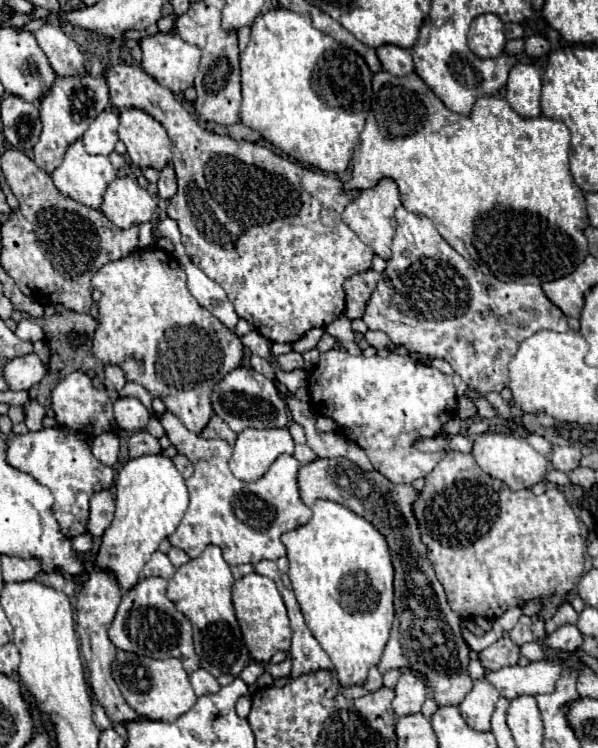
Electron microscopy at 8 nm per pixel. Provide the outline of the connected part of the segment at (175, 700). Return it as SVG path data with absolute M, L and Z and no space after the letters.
M118 650L116 660L112 662L112 678L116 680L124 700L138 712L140 718L146 720L176 722L184 712L188 712L196 704L196 694L178 658L156 660Z

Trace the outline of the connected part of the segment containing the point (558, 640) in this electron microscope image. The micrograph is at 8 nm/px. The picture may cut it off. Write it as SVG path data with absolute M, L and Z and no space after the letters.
M560 626L556 632L546 636L546 642L552 648L560 648L560 650L574 654L582 648L582 634L576 626Z

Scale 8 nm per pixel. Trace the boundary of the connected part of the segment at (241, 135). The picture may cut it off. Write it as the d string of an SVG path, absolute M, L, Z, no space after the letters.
M208 122L206 128L212 130L212 132L216 132L216 134L230 136L230 138L234 138L234 140L246 140L246 142L258 142L258 140L260 140L260 134L254 132L254 130L250 130L250 128L244 126L242 122L232 124L232 126L220 126L220 124L216 124L216 122Z

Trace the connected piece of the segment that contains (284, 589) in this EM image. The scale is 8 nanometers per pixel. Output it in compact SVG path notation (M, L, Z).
M262 560L254 568L256 568L258 574L272 578L276 582L276 586L278 586L278 592L284 598L290 626L292 626L292 632L294 632L292 648L290 648L290 658L292 658L292 664L296 666L298 674L316 672L316 670L332 670L332 662L330 662L328 654L320 648L320 644L312 636L312 632L304 624L304 616L302 616L300 606L298 606L298 602L294 598L288 574L280 572L276 562L272 562L272 560Z

